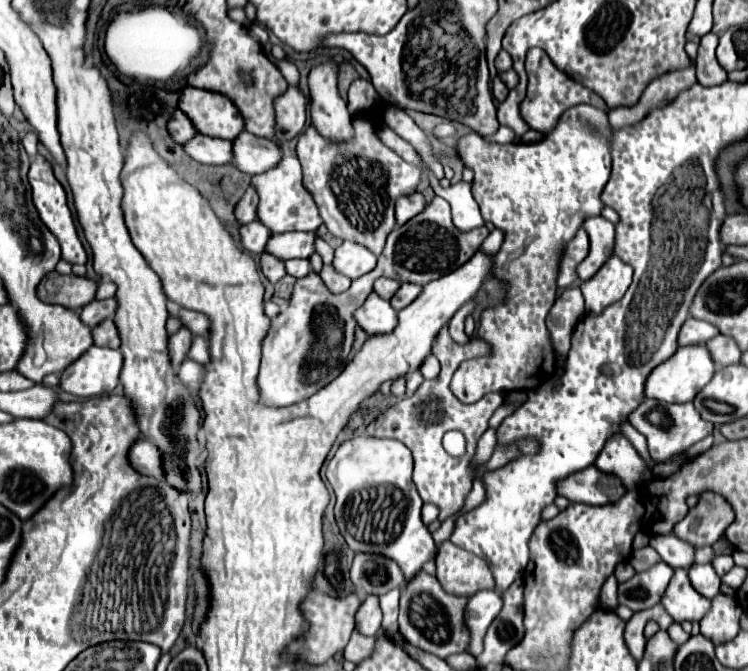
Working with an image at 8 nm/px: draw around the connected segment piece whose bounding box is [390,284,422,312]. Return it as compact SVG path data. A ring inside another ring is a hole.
M402 284L398 288L398 292L396 292L396 296L390 298L390 304L398 312L398 310L406 308L420 292L422 292L422 286L418 286L418 284Z

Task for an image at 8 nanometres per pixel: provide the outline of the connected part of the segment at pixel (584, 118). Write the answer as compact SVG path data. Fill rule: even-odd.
M578 104L566 110L556 128L534 144L488 142L476 132L470 132L458 140L456 154L460 156L464 168L474 172L472 196L480 206L482 218L504 232L504 242L494 256L494 264L498 264L496 278L506 286L504 302L484 310L480 316L478 338L490 344L490 354L462 362L452 378L452 392L460 402L470 404L490 392L506 394L514 390L532 390L552 376L556 354L544 320L556 300L558 256L562 256L562 248L566 248L566 244L582 228L586 216L598 216L602 212L604 204L600 194L610 178L610 144L606 144L606 132L610 132L606 112L588 104ZM590 124L594 124L594 132L588 130Z

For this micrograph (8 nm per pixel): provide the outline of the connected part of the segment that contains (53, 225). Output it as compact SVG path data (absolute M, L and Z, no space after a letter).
M36 156L36 160L32 162L30 166L30 172L28 172L28 180L30 180L30 186L32 186L32 198L34 198L34 204L38 208L38 214L42 218L42 222L48 226L48 230L60 240L60 246L62 246L62 260L70 262L70 264L86 264L86 252L82 248L82 242L78 240L78 234L76 234L76 226L74 226L74 220L72 220L72 212L66 204L66 192L64 188L60 186L60 182L54 178L54 172L52 172L52 164L44 158L44 156Z

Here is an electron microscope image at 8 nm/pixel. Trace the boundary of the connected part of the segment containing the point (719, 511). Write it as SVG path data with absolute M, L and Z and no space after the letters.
M714 492L700 494L700 502L690 508L688 516L674 526L674 534L686 540L694 548L712 546L724 536L728 524L732 524L732 506Z

